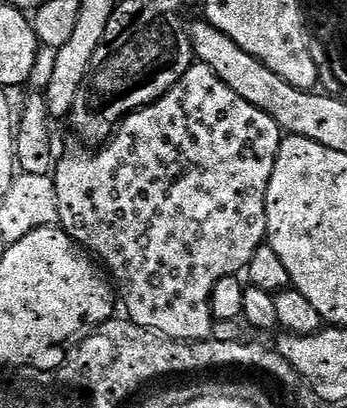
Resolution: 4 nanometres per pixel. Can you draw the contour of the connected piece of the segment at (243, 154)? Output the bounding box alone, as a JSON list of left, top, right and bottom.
[52,65,284,343]

